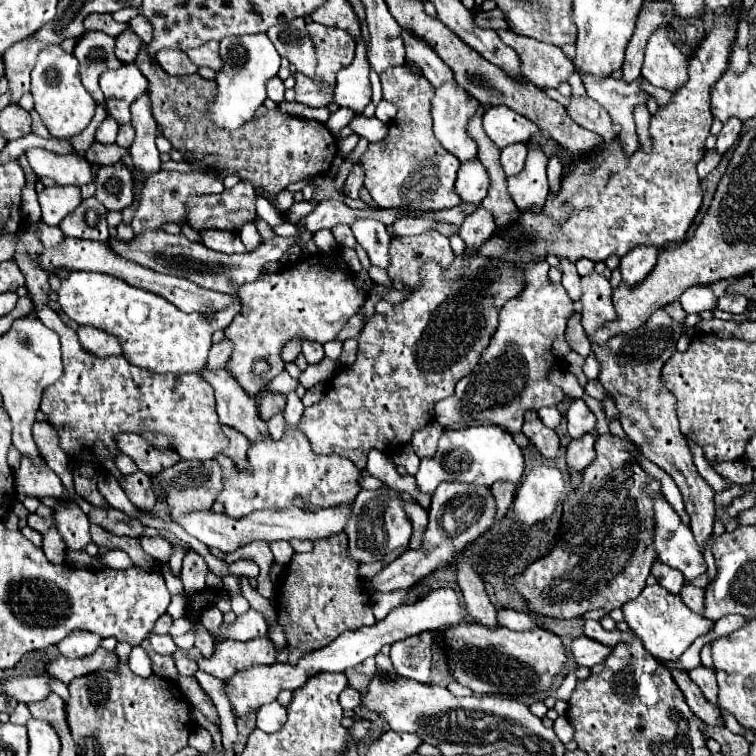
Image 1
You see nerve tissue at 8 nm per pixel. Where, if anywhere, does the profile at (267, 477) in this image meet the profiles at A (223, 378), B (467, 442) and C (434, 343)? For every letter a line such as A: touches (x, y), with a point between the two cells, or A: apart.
A: touches (259, 440)
B: apart
C: touches (327, 454)

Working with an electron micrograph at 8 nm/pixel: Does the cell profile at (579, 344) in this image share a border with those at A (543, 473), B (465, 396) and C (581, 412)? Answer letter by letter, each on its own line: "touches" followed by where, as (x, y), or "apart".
A: apart
B: touches (565, 331)
C: apart

